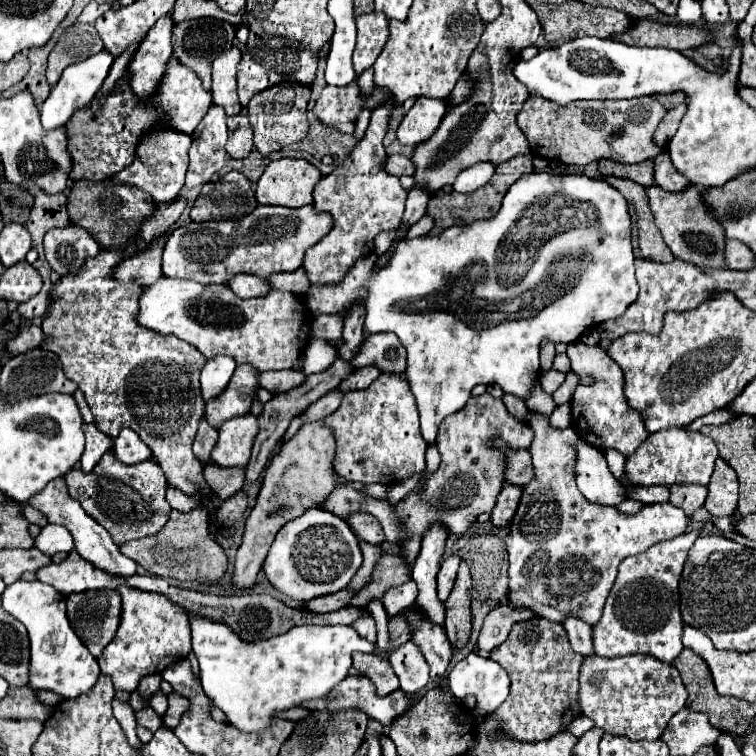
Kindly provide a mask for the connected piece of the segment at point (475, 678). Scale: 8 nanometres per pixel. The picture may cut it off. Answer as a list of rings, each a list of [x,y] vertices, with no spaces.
[[[470,653],[454,665],[448,675],[448,689],[456,699],[472,695],[476,699],[476,713],[482,717],[494,713],[508,697],[510,679],[506,671],[492,659]]]

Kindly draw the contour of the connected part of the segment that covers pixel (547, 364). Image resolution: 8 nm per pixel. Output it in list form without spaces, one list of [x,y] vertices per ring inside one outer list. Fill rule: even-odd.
[[[542,341],[540,345],[540,369],[542,373],[552,369],[552,359],[554,359],[554,343],[552,341]]]

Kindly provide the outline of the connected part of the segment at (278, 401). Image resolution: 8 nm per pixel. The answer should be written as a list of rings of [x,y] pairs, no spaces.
[[[336,359],[336,361],[332,363],[332,367],[328,367],[326,371],[314,373],[314,375],[306,377],[306,381],[304,381],[302,385],[298,385],[298,387],[286,391],[286,393],[278,393],[278,395],[274,395],[268,403],[264,403],[264,409],[262,409],[262,413],[258,415],[258,435],[256,435],[256,439],[254,439],[252,457],[250,457],[250,461],[248,461],[248,465],[246,465],[246,471],[244,471],[248,483],[258,481],[258,477],[262,475],[262,469],[266,467],[268,459],[270,459],[272,453],[276,451],[276,447],[278,447],[278,443],[280,443],[284,431],[288,429],[290,421],[292,421],[298,413],[306,411],[306,407],[308,407],[310,403],[314,403],[316,399],[320,399],[324,393],[328,393],[330,389],[338,387],[340,381],[342,381],[350,371],[352,371],[352,365],[348,365],[348,363],[342,361],[342,359]]]

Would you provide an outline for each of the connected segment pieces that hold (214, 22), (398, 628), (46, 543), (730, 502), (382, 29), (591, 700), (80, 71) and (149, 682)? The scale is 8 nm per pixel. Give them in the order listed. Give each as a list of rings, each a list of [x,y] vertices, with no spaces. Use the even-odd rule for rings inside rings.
[[[192,19],[192,21],[182,21],[178,25],[174,25],[172,29],[172,47],[174,47],[174,57],[190,67],[202,81],[202,87],[206,91],[210,91],[210,67],[212,67],[212,61],[222,55],[222,51],[228,51],[234,43],[234,37],[236,37],[236,27],[226,23],[226,21],[220,21],[220,19]]]
[[[390,617],[390,621],[388,621],[388,635],[390,635],[390,647],[398,649],[400,645],[404,645],[410,639],[410,629],[408,629],[404,619]]]
[[[46,525],[46,527],[42,527],[34,541],[36,541],[36,547],[46,555],[54,555],[58,551],[70,553],[74,549],[72,535],[68,531],[64,531],[62,525]]]
[[[722,459],[716,461],[714,473],[708,483],[708,497],[706,497],[706,511],[714,517],[734,515],[738,505],[738,477],[736,471],[724,463]]]
[[[368,13],[356,17],[358,41],[354,49],[354,71],[360,75],[370,67],[388,39],[388,19],[382,13]]]
[[[626,655],[626,657],[586,657],[582,663],[580,673],[580,705],[582,713],[594,721],[596,727],[604,729],[606,733],[626,735],[630,741],[656,741],[660,739],[662,731],[668,725],[668,719],[676,715],[686,703],[686,687],[680,679],[680,673],[670,663],[662,663],[652,655]]]
[[[100,51],[98,55],[92,55],[92,57],[88,57],[88,59],[80,61],[80,63],[74,63],[74,65],[66,67],[64,73],[62,73],[62,77],[60,77],[60,81],[52,87],[48,99],[46,99],[46,101],[42,103],[42,107],[40,107],[42,127],[44,127],[46,131],[64,127],[64,125],[70,121],[70,117],[72,117],[78,109],[86,107],[86,105],[96,97],[98,89],[102,87],[104,79],[108,77],[108,71],[110,71],[110,67],[112,67],[112,61],[114,61],[114,57],[112,57],[108,51]]]
[[[154,673],[154,675],[144,677],[144,679],[140,681],[140,685],[138,685],[136,691],[140,693],[140,697],[150,699],[150,695],[154,695],[154,693],[160,689],[160,683],[162,683],[162,677],[160,677],[158,673]]]

